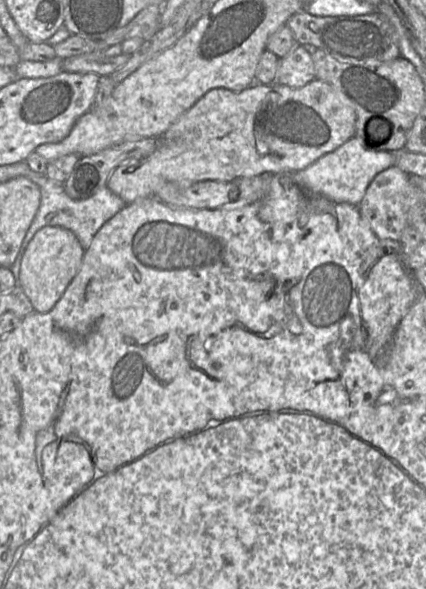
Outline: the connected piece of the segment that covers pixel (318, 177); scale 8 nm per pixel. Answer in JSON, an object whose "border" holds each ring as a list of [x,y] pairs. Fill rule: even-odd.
{"border":[[[354,136],[334,151],[323,155],[305,169],[295,173],[299,178],[299,184],[309,191],[336,203],[350,203],[358,206],[374,177],[381,171],[394,166],[394,163],[394,152],[368,149]]]}

